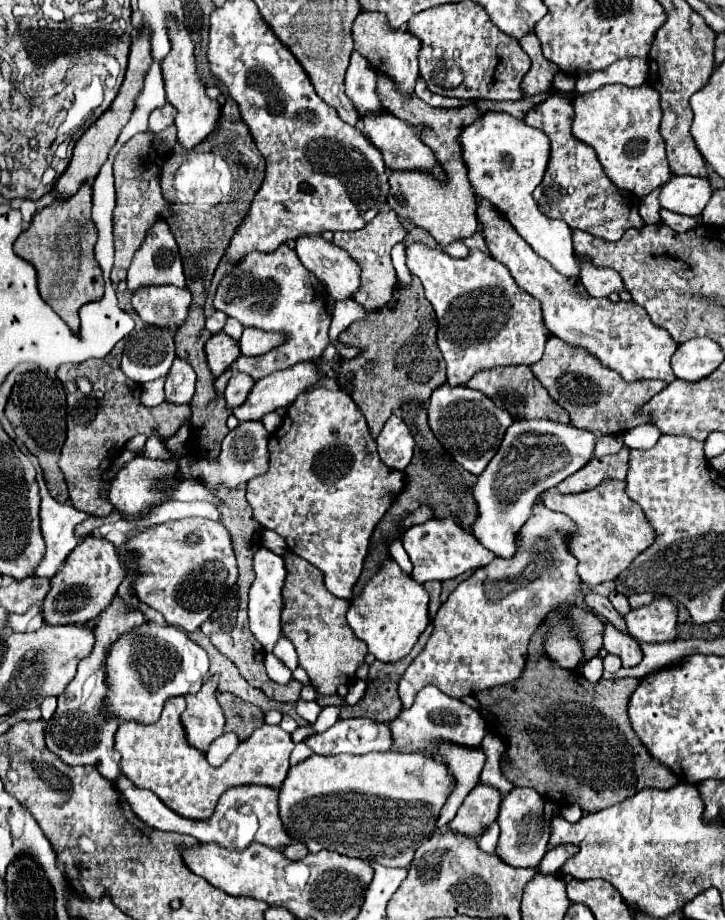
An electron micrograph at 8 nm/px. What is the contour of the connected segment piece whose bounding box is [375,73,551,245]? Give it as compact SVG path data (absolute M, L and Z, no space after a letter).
M379 73L379 77L377 77L375 91L379 93L381 105L389 113L407 121L415 129L419 129L419 125L427 125L431 129L431 133L427 133L427 137L421 137L421 141L435 153L435 157L439 157L439 165L443 165L443 171L447 173L447 185L439 185L439 181L435 181L435 177L431 177L431 173L419 173L419 169L407 171L407 173L391 171L391 175L389 175L391 189L389 189L387 203L399 215L399 219L409 221L415 227L427 229L439 245L449 245L457 239L471 237L477 229L477 215L475 215L477 197L475 197L475 189L471 189L471 181L467 177L467 167L463 165L463 159L459 157L459 143L457 143L459 129L463 129L463 125L471 125L471 121L475 121L475 117L479 113L487 113L487 111L511 113L513 117L523 119L527 115L527 111L531 111L535 105L543 103L543 99L547 99L551 95L551 91L547 91L547 93L539 93L533 97L523 97L519 101L477 101L475 105L445 109L445 107L431 107L425 101L421 101L417 95L403 97L403 93L399 93L395 81L391 81L383 73Z

